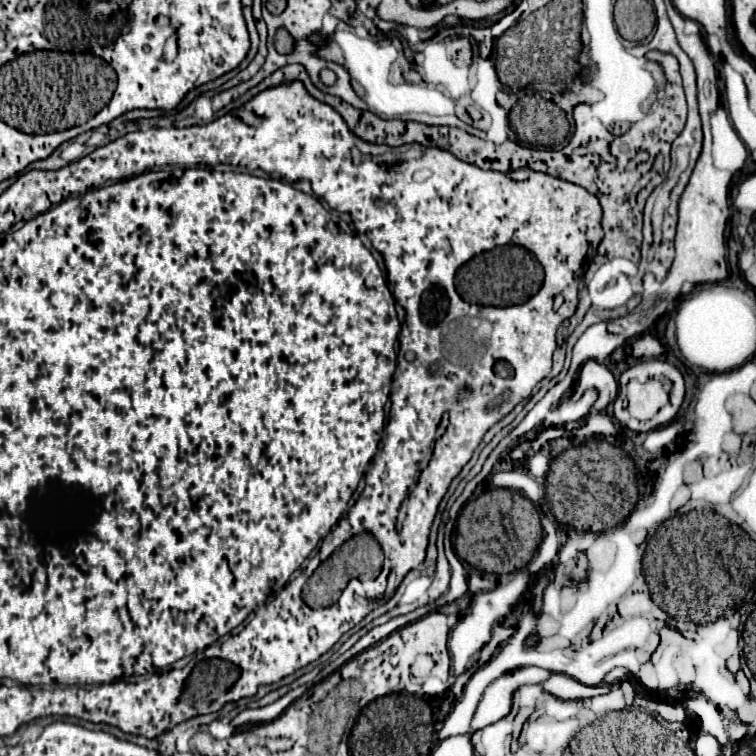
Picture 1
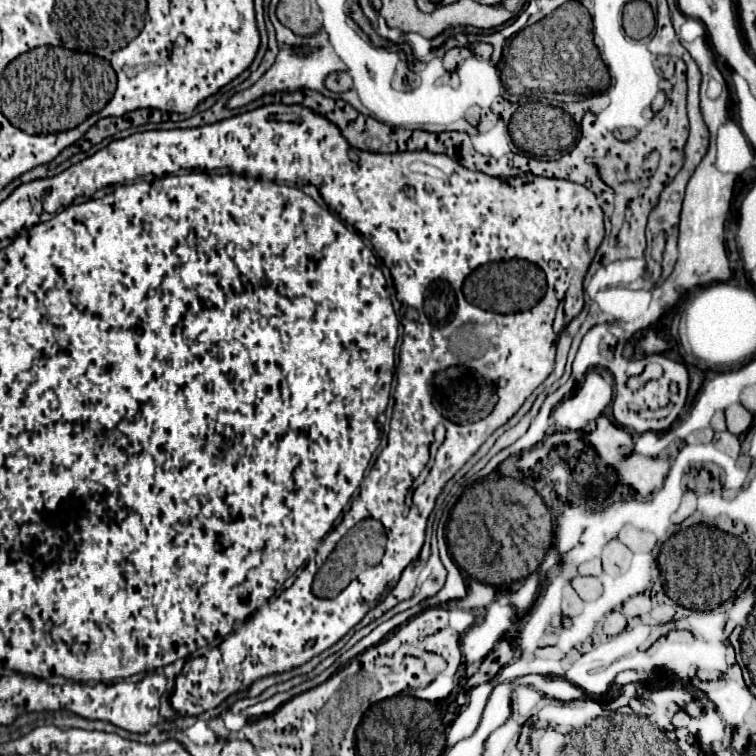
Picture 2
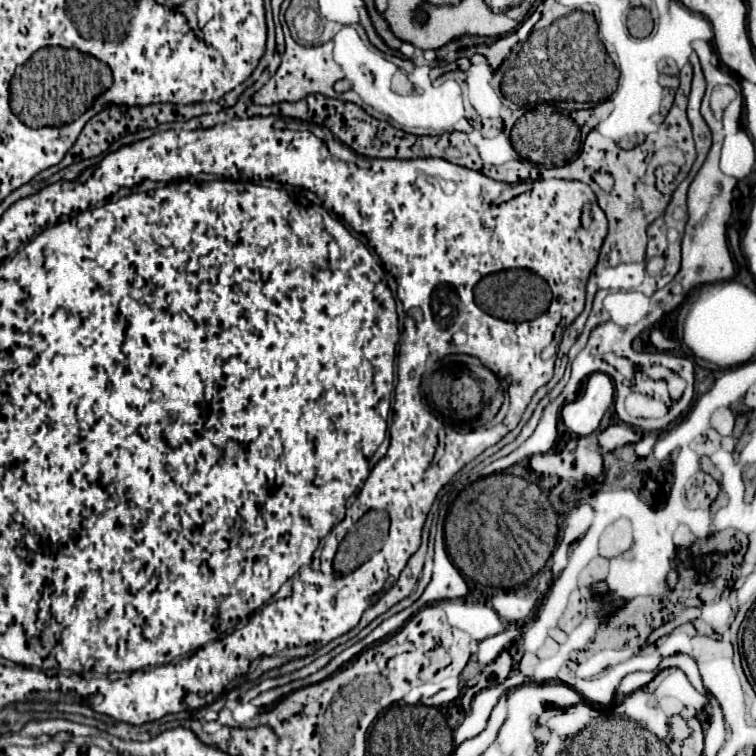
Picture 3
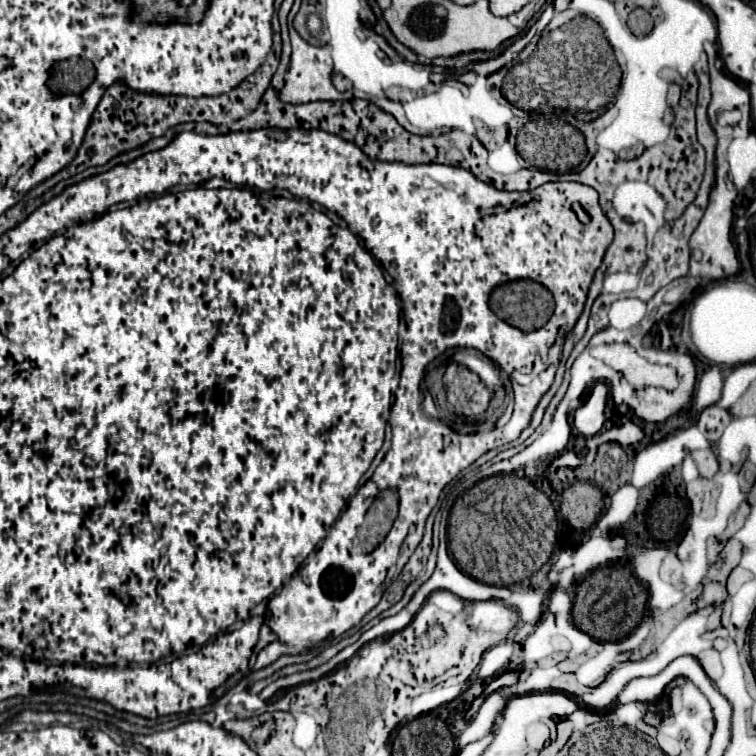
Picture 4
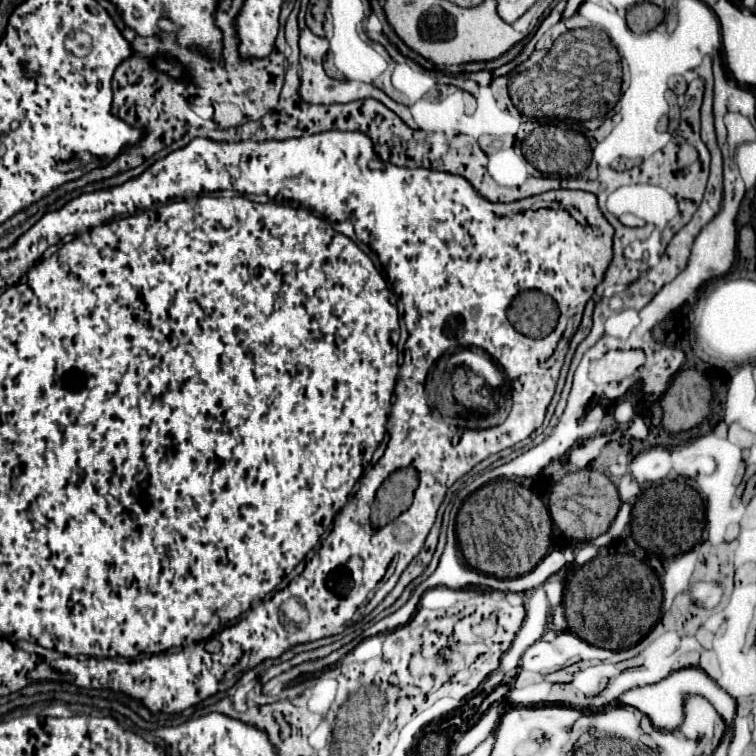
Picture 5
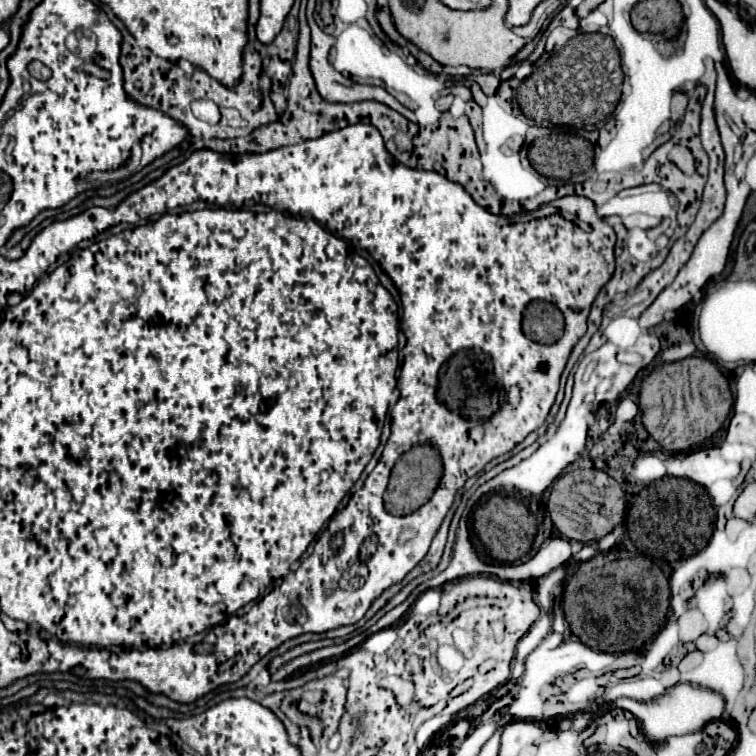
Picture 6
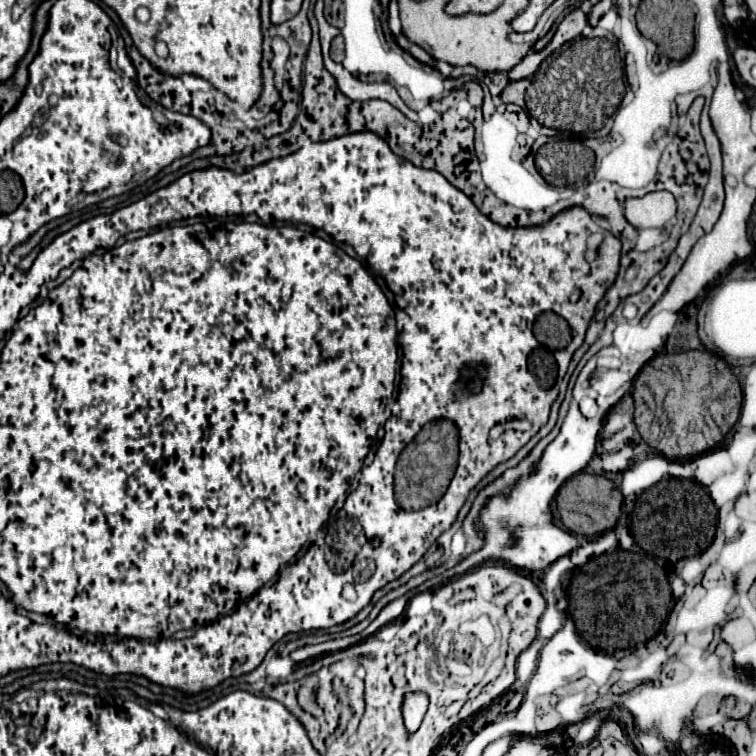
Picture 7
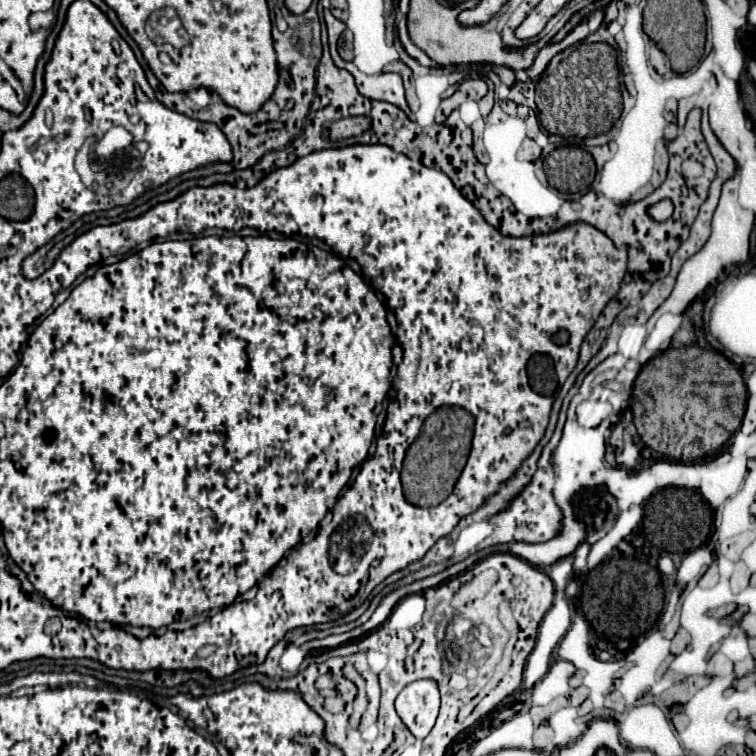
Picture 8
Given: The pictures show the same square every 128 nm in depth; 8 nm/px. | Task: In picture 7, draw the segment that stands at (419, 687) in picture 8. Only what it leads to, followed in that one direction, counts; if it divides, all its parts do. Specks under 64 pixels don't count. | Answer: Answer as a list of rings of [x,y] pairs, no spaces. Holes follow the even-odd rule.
[[[408,694],[404,698],[404,706],[402,706],[402,714],[404,714],[404,724],[408,732],[418,730],[422,716],[428,708],[428,698],[426,694]]]

